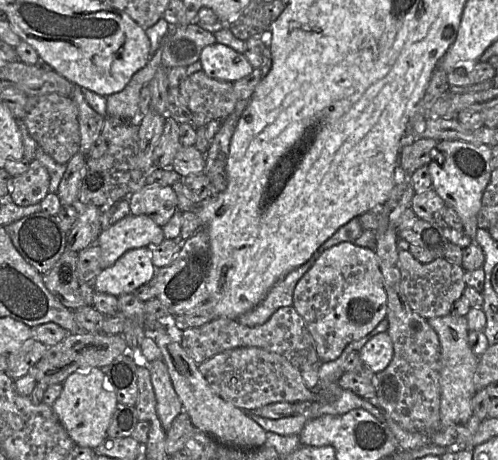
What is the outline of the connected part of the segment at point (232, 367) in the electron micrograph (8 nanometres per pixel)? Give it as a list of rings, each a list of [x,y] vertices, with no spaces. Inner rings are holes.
[[[239,347],[218,353],[198,365],[211,389],[243,411],[254,411],[277,402],[316,401],[317,388],[307,388],[300,370],[281,355],[258,347]]]

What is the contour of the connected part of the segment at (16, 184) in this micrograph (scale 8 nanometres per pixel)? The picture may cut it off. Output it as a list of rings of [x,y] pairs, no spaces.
[[[36,158],[29,163],[28,170],[12,178],[7,200],[17,206],[27,207],[40,203],[49,192],[49,173]]]

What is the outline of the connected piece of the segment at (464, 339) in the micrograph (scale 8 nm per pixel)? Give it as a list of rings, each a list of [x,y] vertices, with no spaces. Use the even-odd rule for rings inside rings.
[[[446,315],[427,319],[437,333],[441,345],[440,373],[440,423],[452,425],[467,421],[472,415],[472,398],[476,394],[474,374],[479,358],[473,353],[468,342],[468,322],[465,316]]]

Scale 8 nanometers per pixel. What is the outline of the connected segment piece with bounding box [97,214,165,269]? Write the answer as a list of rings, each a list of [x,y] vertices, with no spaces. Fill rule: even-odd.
[[[128,215],[105,228],[97,244],[101,250],[101,269],[112,266],[127,251],[158,245],[165,239],[163,228],[147,215]]]

